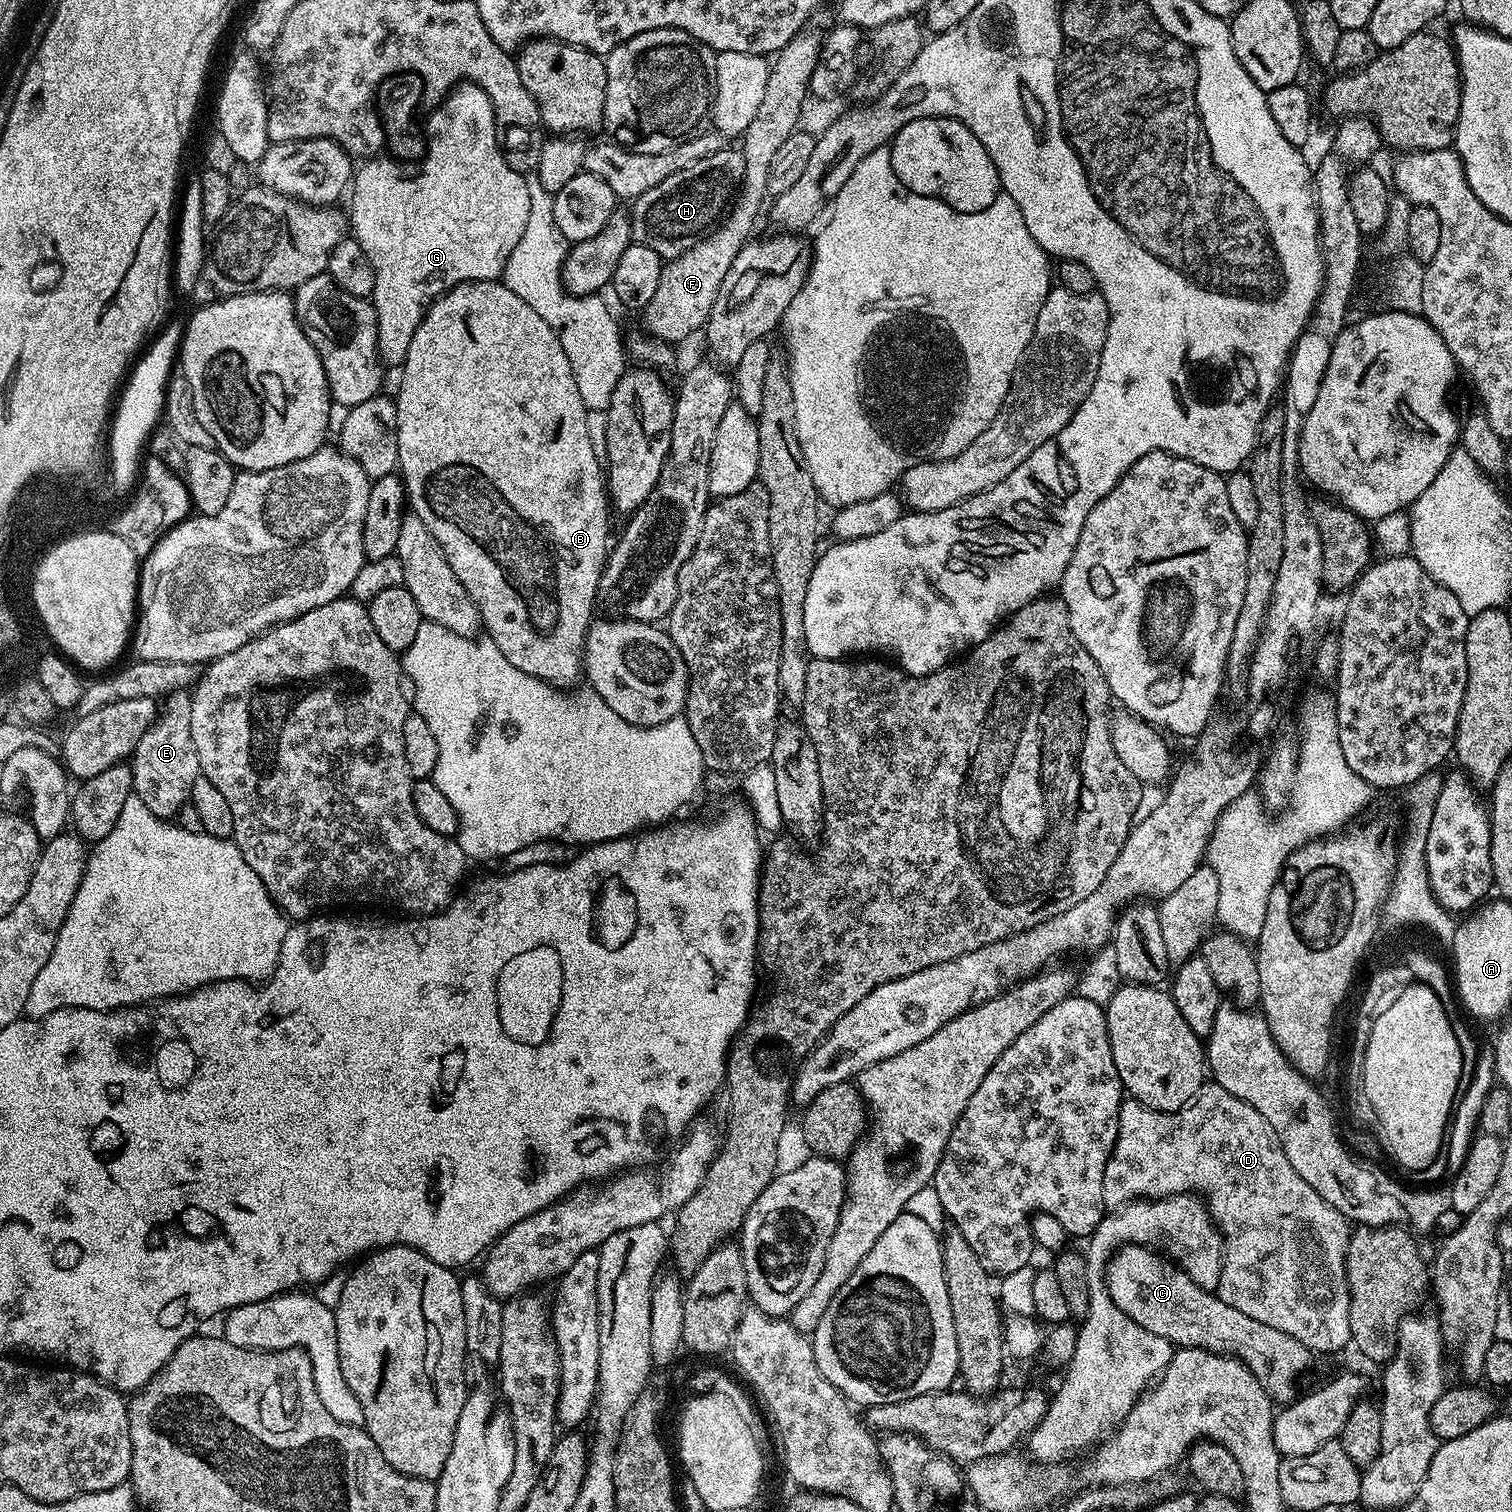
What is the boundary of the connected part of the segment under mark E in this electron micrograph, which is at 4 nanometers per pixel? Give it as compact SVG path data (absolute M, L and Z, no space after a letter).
M176 716L170 717L169 720L157 719L156 723L142 734L141 741L130 757L130 767L135 796L142 798L142 802L146 802L146 806L154 815L161 818L175 817L180 809L189 803L194 782L202 774L198 754L194 750L194 738L190 738L187 719L180 717L179 720Z

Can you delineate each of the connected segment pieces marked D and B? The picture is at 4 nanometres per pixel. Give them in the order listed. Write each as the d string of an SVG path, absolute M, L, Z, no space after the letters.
M1205 1082L1198 1090L1198 1094L1190 1101L1185 1108L1178 1112L1159 1112L1153 1108L1147 1108L1145 1104L1128 1098L1121 1103L1120 1113L1118 1114L1118 1138L1110 1158L1106 1162L1106 1174L1102 1182L1102 1194L1104 1195L1105 1205L1109 1209L1121 1208L1124 1204L1132 1200L1161 1200L1163 1196L1177 1196L1183 1192L1189 1194L1199 1194L1204 1203L1208 1205L1208 1212L1212 1215L1212 1223L1220 1230L1220 1235L1224 1237L1224 1261L1222 1262L1222 1274L1216 1287L1220 1300L1234 1310L1242 1310L1249 1318L1254 1318L1262 1322L1262 1326L1274 1326L1274 1330L1282 1330L1282 1334L1290 1334L1302 1342L1309 1352L1319 1354L1319 1352L1340 1352L1345 1347L1349 1347L1352 1335L1350 1334L1350 1290L1348 1289L1348 1279L1346 1278L1346 1250L1348 1249L1348 1237L1350 1235L1349 1221L1344 1219L1344 1215L1334 1206L1330 1206L1290 1166L1290 1158L1282 1150L1270 1122L1254 1110L1242 1098L1234 1098L1230 1090L1222 1090L1214 1082Z
M473 280L471 284L459 284L457 288L450 289L432 301L418 330L414 330L414 338L410 338L410 350L406 350L402 371L400 389L394 395L398 472L403 479L411 511L422 518L430 534L434 534L454 574L458 574L462 586L466 586L470 598L478 606L483 631L498 646L498 650L506 654L509 662L518 666L518 670L526 670L540 680L547 680L557 686L571 685L568 683L582 672L582 651L590 619L594 614L592 603L598 600L600 575L604 573L604 561L610 551L610 497L606 491L602 456L597 445L596 448L592 445L592 432L588 429L590 412L584 407L566 351L546 321L503 282Z

